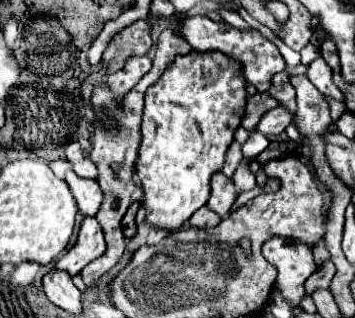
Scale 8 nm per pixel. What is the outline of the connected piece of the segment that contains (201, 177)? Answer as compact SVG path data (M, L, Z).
M190 52L186 56L180 56L176 58L176 62L172 66L168 66L168 70L162 74L162 78L150 86L146 90L146 106L144 106L144 118L142 118L142 142L140 142L140 150L138 150L138 160L136 160L136 174L142 182L142 192L144 192L144 210L146 210L146 222L156 226L158 230L178 230L184 226L184 222L196 212L200 210L206 202L208 202L208 196L210 196L210 178L214 172L218 172L222 166L224 166L224 160L226 160L226 150L230 146L230 142L234 140L234 130L240 126L240 120L242 120L242 114L244 114L244 102L246 102L246 80L242 78L242 70L240 70L240 64L230 60L228 56L220 54L220 52Z

